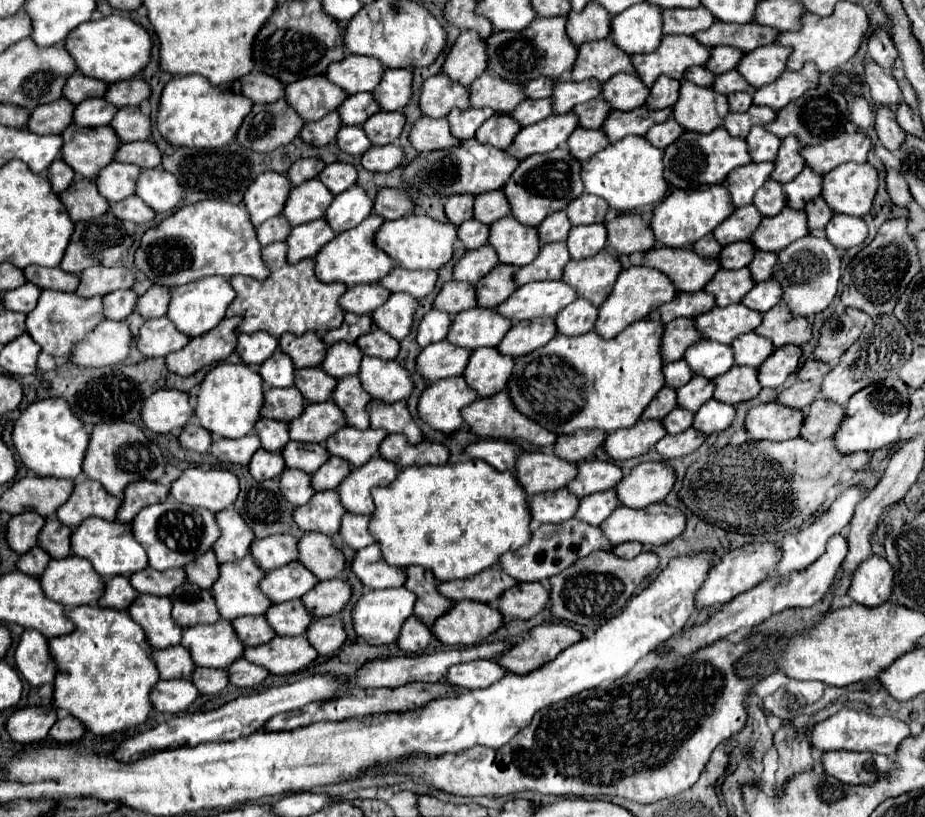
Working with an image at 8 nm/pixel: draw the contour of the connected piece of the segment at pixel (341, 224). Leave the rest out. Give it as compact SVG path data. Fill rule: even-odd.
M352 185L350 189L334 197L332 205L326 211L326 219L336 233L342 233L360 225L372 213L372 207L374 199L368 197L366 189L362 189L360 185Z

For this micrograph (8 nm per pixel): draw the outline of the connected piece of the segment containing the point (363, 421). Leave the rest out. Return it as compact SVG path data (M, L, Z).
M348 375L338 381L338 389L332 393L332 401L340 405L350 425L356 429L370 427L370 417L366 411L366 405L370 403L370 395L362 389L358 375Z

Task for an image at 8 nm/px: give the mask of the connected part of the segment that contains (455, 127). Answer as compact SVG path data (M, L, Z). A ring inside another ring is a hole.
M454 109L450 111L448 115L448 121L450 121L450 127L452 127L452 133L454 137L458 139L472 139L476 129L494 115L492 109Z

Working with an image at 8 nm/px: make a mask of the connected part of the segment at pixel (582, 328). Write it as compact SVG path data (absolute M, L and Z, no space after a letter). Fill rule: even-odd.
M576 299L566 309L562 309L562 313L556 315L558 333L562 333L562 335L582 335L582 333L594 329L596 319L598 319L598 307L592 305L590 301Z

